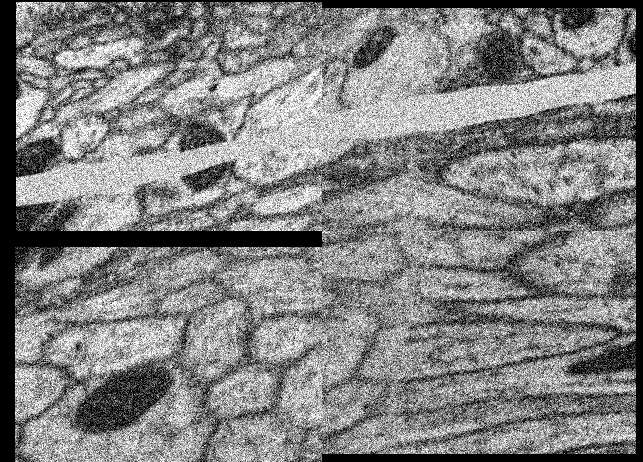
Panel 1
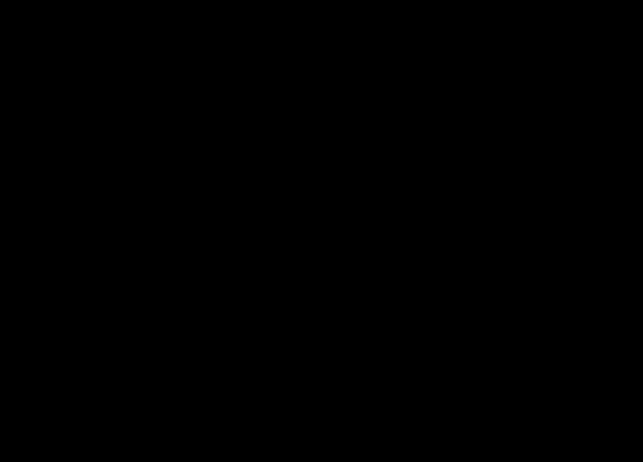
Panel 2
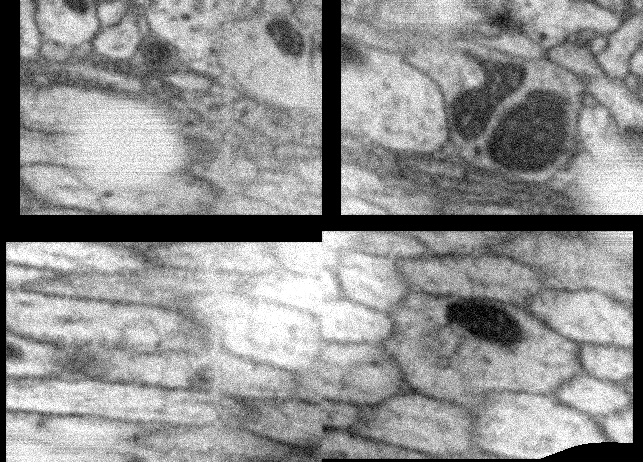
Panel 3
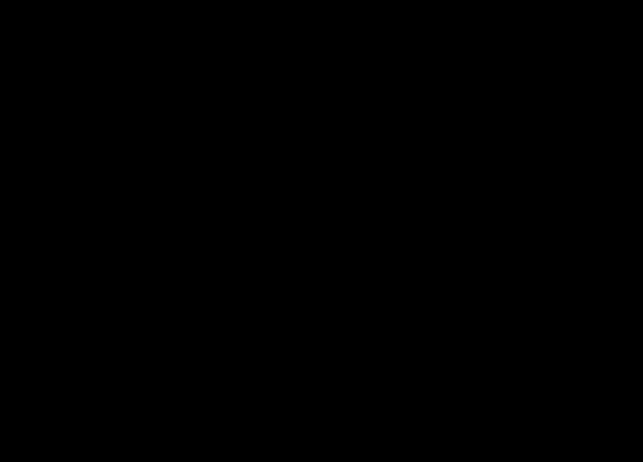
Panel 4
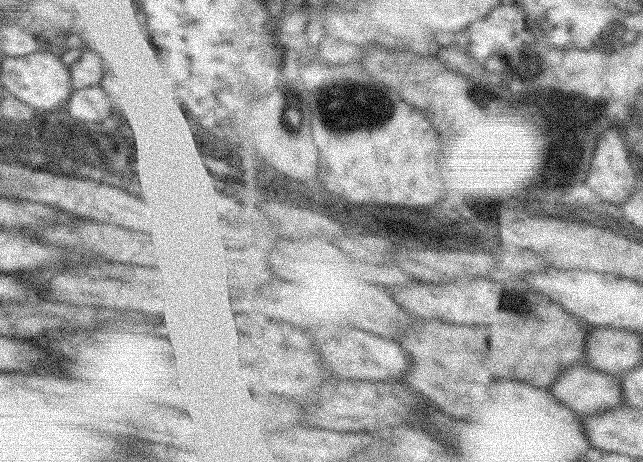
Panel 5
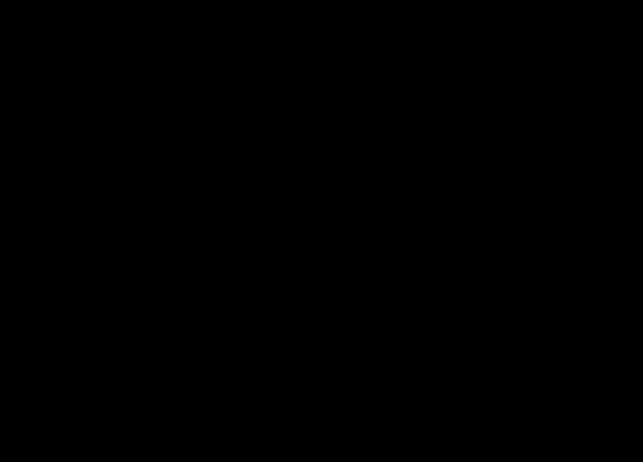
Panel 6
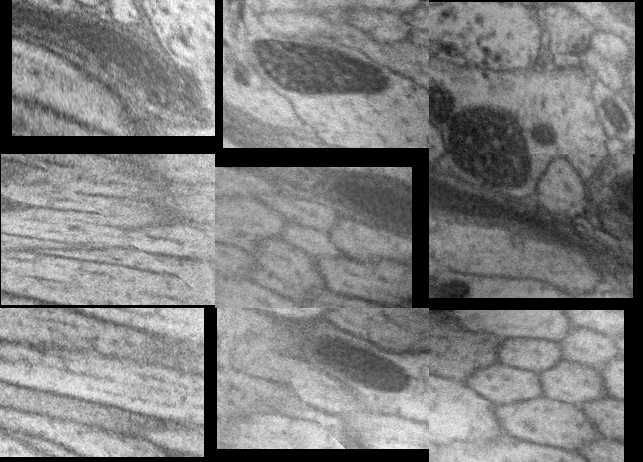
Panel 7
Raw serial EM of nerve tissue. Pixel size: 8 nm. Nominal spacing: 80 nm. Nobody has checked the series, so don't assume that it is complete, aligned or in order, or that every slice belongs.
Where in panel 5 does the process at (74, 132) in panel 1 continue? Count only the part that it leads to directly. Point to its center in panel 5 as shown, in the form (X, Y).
(612, 178)

